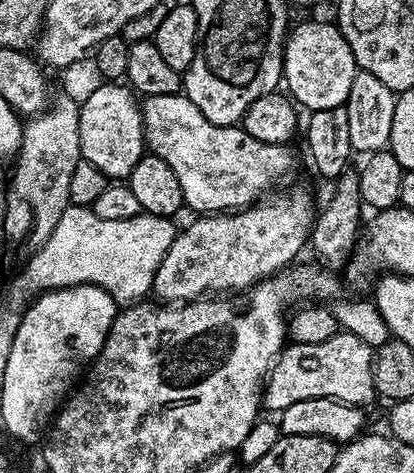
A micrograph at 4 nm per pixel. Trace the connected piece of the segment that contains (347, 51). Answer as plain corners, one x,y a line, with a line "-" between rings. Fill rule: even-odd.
334,21
303,22
300,26
290,27
283,43
283,82
286,93
304,111
344,105
349,88
353,88
355,73
357,67
353,52

